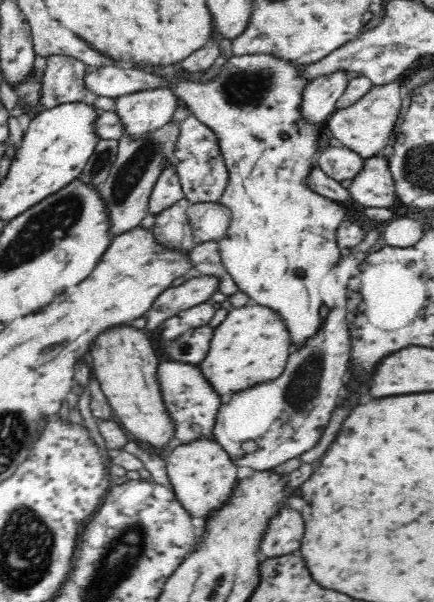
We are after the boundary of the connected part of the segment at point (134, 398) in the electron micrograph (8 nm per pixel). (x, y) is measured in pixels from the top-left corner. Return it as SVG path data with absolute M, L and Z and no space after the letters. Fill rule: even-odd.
M130 323L112 324L102 330L88 348L92 356L92 373L101 384L118 424L136 440L156 448L173 443L174 423L168 415L158 382L158 356L148 333Z

